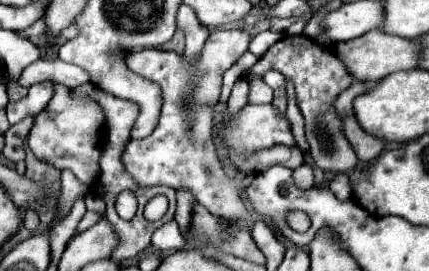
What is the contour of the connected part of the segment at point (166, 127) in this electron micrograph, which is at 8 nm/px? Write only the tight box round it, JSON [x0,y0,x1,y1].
[121,29,253,229]

